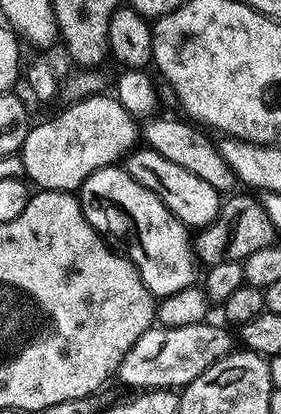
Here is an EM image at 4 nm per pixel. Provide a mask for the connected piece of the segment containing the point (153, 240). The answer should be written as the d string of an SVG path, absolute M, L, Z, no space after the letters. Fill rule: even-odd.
M123 166L103 167L90 173L90 177L86 177L86 181L78 188L78 198L84 205L88 205L88 202L93 199L102 210L109 211L112 215L120 215L125 229L136 234L136 243L140 246L141 253L148 258L138 259L136 264L140 270L140 276L148 286L148 292L153 297L178 293L178 289L186 289L197 282L198 255L194 250L194 239L189 228L185 227L184 222L160 200L159 194L151 186L140 183L139 178L131 175Z

